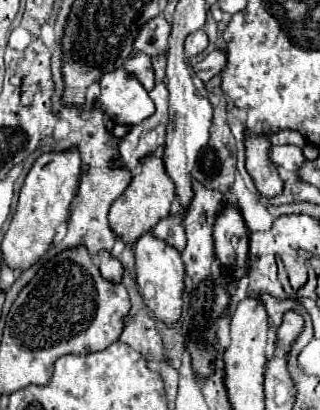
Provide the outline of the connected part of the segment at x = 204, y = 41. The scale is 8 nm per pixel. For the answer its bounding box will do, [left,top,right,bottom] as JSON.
[184,30,208,58]

